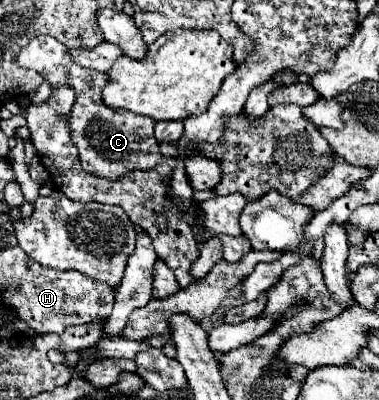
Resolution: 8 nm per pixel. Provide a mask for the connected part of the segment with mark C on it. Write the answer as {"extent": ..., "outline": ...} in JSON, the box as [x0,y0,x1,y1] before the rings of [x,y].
{"extent":[17,37,159,181],"outline":[[[37,37],[27,47],[21,49],[17,63],[25,69],[33,69],[41,73],[41,77],[51,85],[51,89],[67,85],[75,89],[77,99],[67,115],[67,123],[71,129],[71,139],[79,149],[81,167],[101,179],[117,181],[131,171],[145,171],[159,163],[159,143],[153,137],[153,119],[145,115],[133,115],[131,111],[113,111],[101,103],[101,89],[107,83],[107,75],[99,71],[85,71],[73,63],[67,47],[53,37]]]}

